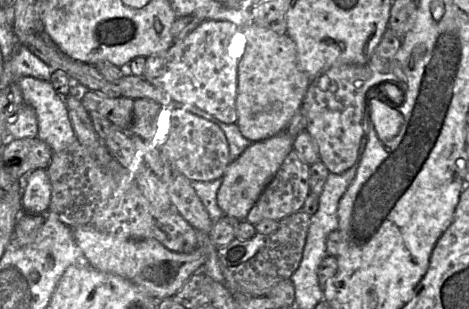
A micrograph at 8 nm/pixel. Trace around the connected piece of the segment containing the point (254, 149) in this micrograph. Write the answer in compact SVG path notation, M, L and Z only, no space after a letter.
M286 130L267 139L252 142L235 160L227 166L217 191L217 204L225 215L240 220L253 207L262 191L272 180L286 155L291 151L294 137Z

